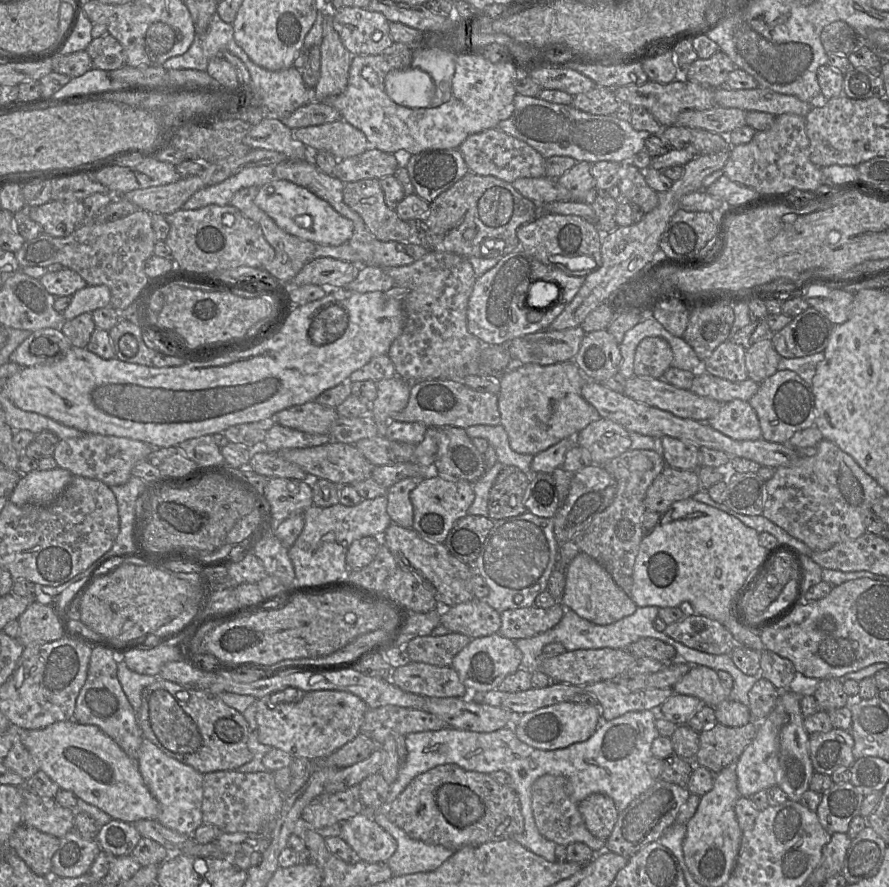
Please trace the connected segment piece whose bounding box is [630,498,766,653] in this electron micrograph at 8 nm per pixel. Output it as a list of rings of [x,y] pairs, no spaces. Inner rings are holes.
[[[691,498],[675,501],[660,515],[654,529],[641,540],[633,566],[630,598],[637,607],[685,607],[690,613],[719,622],[731,633],[736,644],[760,653],[766,647],[759,633],[740,626],[730,611],[730,602],[735,591],[765,555],[766,548],[759,544],[758,535],[753,528],[745,526],[739,519],[717,508]]]

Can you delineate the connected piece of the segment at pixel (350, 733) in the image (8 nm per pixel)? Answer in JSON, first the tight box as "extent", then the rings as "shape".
{"extent":[254,687,368,761],"shape":[[[287,687],[282,691],[257,699],[254,705],[256,706],[256,722],[260,743],[281,749],[290,754],[293,759],[307,758],[311,761],[325,758],[353,740],[360,733],[365,713],[368,710],[367,704],[362,699],[349,692],[336,690],[302,691],[293,687]]]}

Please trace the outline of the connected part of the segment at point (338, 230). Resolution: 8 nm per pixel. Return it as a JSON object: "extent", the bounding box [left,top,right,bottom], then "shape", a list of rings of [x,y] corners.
{"extent":[255,179,353,246],"shape":[[[275,179],[259,188],[255,204],[274,220],[279,228],[302,240],[321,245],[339,246],[353,235],[353,222],[339,214],[328,202],[304,187]]]}

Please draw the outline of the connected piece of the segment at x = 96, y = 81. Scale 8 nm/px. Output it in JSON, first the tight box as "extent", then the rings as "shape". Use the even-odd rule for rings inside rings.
{"extent":[52,69,116,101],"shape":[[[90,69],[79,77],[71,78],[70,81],[54,93],[52,97],[54,97],[53,99],[57,101],[62,101],[76,97],[99,96],[105,92],[108,92],[104,91],[104,85],[111,85],[112,82],[116,81],[112,81],[112,79],[110,79],[108,72],[99,69]]]}

